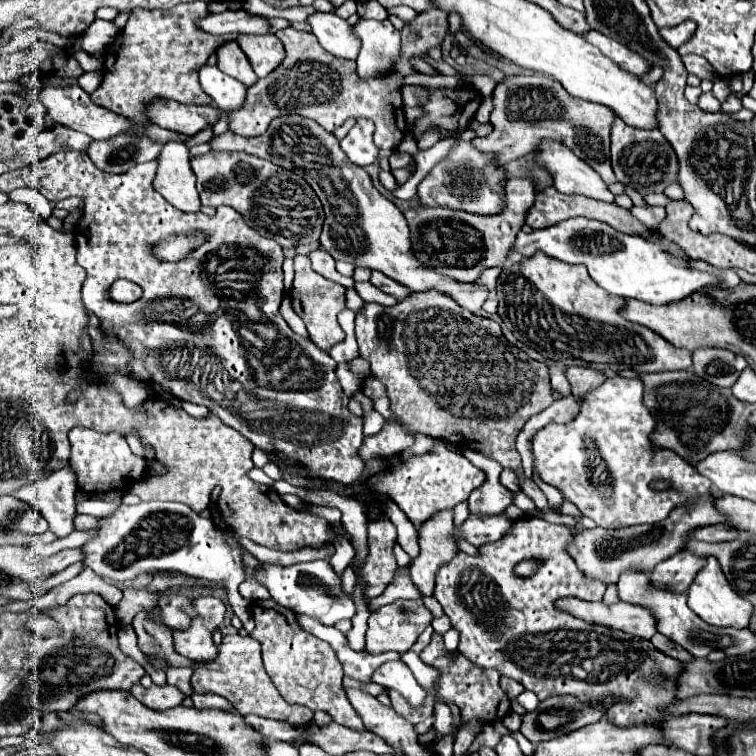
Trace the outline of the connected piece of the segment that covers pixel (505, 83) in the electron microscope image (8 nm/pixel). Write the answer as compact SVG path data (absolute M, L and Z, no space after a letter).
M429 55L423 59L443 75L455 76L460 81L470 82L482 96L488 98L492 94L494 130L492 134L484 138L472 138L470 142L480 152L494 154L498 164L506 164L520 156L526 156L536 148L536 144L542 138L552 138L566 144L576 156L586 160L586 164L590 164L606 184L616 182L616 176L610 166L610 128L616 114L610 108L574 98L558 80L542 74L504 76L504 80L496 84L490 76L461 74L445 61L435 61Z

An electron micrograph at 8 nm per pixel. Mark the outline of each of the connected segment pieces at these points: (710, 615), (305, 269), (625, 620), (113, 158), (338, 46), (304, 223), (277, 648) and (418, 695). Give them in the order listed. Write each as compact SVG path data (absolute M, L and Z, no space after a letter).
M706 556L706 564L704 568L696 574L696 580L692 582L692 586L688 588L688 606L708 624L714 626L734 626L734 628L744 628L748 626L748 620L752 616L752 604L744 598L740 598L730 584L726 582L726 576L718 564L716 558Z
M296 254L296 256L294 256L294 270L296 270L296 276L294 276L292 292L290 292L294 310L296 310L296 312L300 314L300 318L304 320L304 324L306 324L306 328L308 328L308 334L310 334L310 340L312 340L314 344L318 344L318 348L328 350L332 344L336 344L336 342L342 340L342 336L340 336L340 324L338 324L340 292L338 292L338 290L334 292L334 290L332 290L332 282L312 270L308 256Z
M564 598L556 600L556 608L560 608L560 612L570 612L572 616L582 618L590 624L604 624L632 636L652 638L656 634L656 620L652 620L652 612L648 612L648 608L640 608L638 604L618 602L604 606L602 602Z
M132 130L110 140L92 142L88 148L88 156L100 170L110 174L122 174L134 164L154 160L160 150L162 146L152 144L152 140L142 136L142 130Z
M314 12L306 20L312 28L312 34L320 40L322 48L340 58L354 60L360 48L360 42L352 36L350 24L336 16L334 12Z
M208 152L192 158L190 166L198 178L202 206L218 208L226 204L236 208L250 228L276 240L282 248L294 248L318 240L324 210L316 192L296 172L244 152Z
M272 598L254 600L250 606L250 612L256 622L252 636L262 644L264 668L266 668L270 680L274 682L274 686L278 688L278 692L282 694L282 698L288 704L300 704L314 712L324 710L334 718L334 722L344 724L348 728L364 730L360 716L352 708L352 704L342 688L342 676L344 676L342 664L338 662L332 646L328 642L316 638L314 634L306 632L298 624L296 616L294 614L290 614L292 618L286 616L284 608L276 602L272 602Z
M386 662L386 664L382 664L374 672L372 682L384 686L386 690L400 692L412 708L420 708L426 700L426 690L416 682L416 678L412 676L410 668L404 662Z

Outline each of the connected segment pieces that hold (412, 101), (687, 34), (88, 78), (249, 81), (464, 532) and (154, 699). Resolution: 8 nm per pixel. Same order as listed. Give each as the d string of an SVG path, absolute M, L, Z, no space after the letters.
M404 86L402 88L402 98L406 106L424 106L428 102L430 92L422 86Z
M692 20L682 22L682 24L674 26L674 28L660 28L662 38L674 48L680 48L680 44L688 42L692 38L692 32L696 32L696 26L692 24Z
M84 72L80 78L78 78L78 84L80 88L84 88L88 94L94 92L102 82L102 72Z
M224 42L220 48L216 48L216 58L218 58L218 68L234 78L238 78L240 82L244 82L246 86L252 86L258 76L252 72L252 66L248 64L248 58L244 56L244 52L240 52L238 42Z
M470 514L460 529L454 527L453 535L456 544L464 537L472 546L480 548L488 542L502 538L510 528L512 528L512 520L508 520L504 514L496 514L496 516Z
M134 684L130 692L142 704L146 704L152 710L168 710L168 708L174 708L174 706L178 706L186 698L176 686L170 686L170 684L164 684L164 686L152 684L150 688L142 688L140 684Z

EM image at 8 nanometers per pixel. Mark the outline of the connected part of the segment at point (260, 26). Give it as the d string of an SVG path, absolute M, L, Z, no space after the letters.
M226 10L222 14L206 14L206 18L198 24L204 32L224 36L224 34L266 34L270 32L270 20L264 16L254 16L246 10Z

